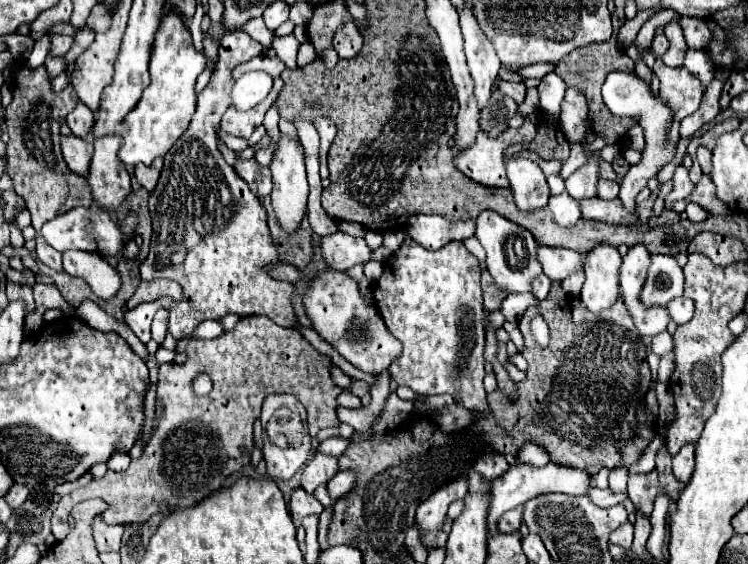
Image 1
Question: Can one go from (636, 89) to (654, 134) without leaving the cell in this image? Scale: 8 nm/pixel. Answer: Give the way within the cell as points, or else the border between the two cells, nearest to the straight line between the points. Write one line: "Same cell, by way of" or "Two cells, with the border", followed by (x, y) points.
Same cell, by way of (650, 112)

